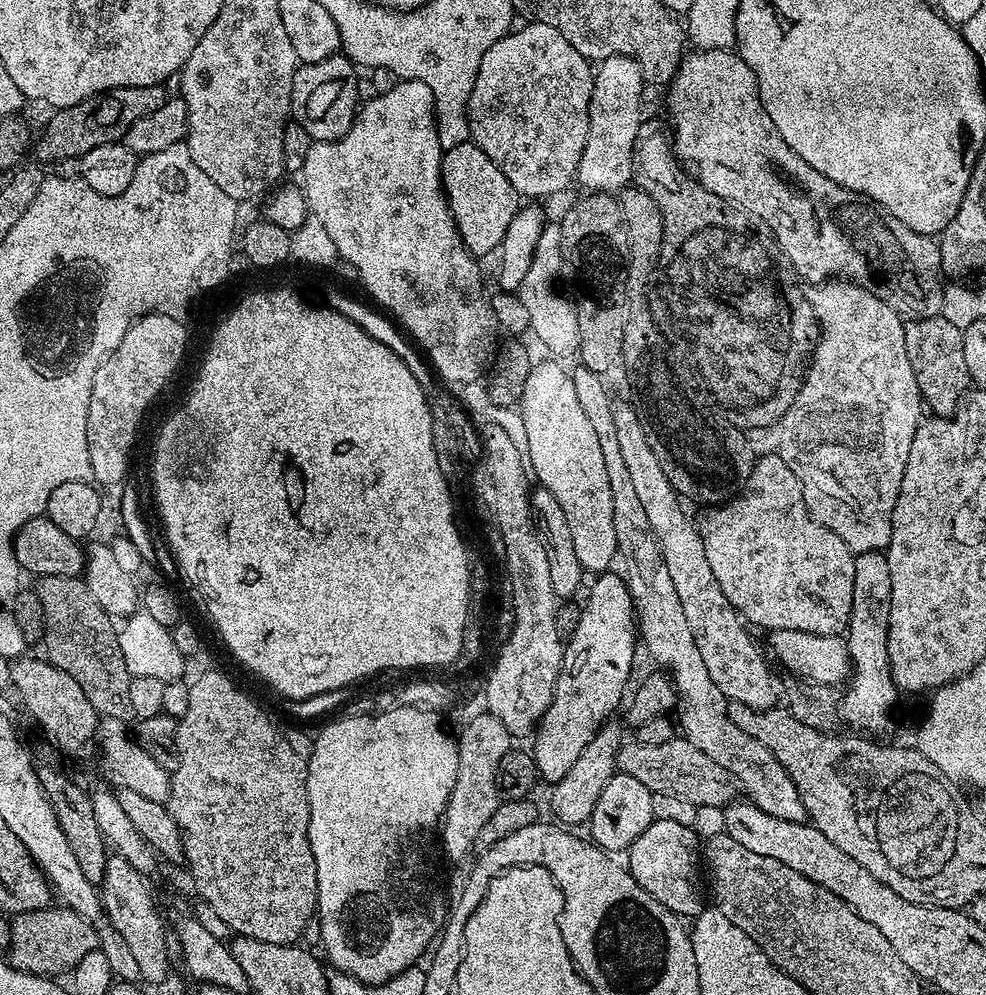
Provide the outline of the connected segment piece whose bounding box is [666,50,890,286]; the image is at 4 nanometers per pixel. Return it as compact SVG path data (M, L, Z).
M692 50L685 55L680 61L680 68L676 72L676 76L672 79L671 84L667 85L668 92L668 116L672 119L672 128L670 127L670 136L674 141L674 155L681 165L703 186L706 190L710 190L714 194L718 194L718 198L727 200L729 205L745 208L752 216L757 216L766 227L772 231L772 236L776 239L775 247L784 251L786 259L792 263L791 271L797 272L800 276L805 276L809 281L809 285L815 286L823 284L825 280L833 278L843 278L850 280L848 272L866 272L868 270L868 262L874 258L870 256L870 252L882 252L888 250L888 236L890 232L884 230L884 226L880 224L880 220L876 218L876 214L864 206L864 197L859 196L856 192L851 192L849 188L838 186L838 182L830 182L830 178L826 178L822 174L818 174L818 170L814 170L814 166L810 166L806 162L802 162L802 158L798 158L798 154L794 154L794 150L790 150L790 146L786 146L786 142L782 138L782 134L778 134L778 130L774 126L774 122L770 122L770 114L766 114L764 104L760 101L760 93L756 90L756 79L750 70L750 66L746 66L746 62L732 50L714 50L713 52L702 52Z

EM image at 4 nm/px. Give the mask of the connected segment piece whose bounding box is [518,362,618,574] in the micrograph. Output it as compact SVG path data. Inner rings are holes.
M533 363L518 403L522 422L526 422L526 460L535 483L550 490L562 506L574 538L574 551L585 573L599 574L609 571L612 559L618 556L606 462L602 462L598 434L594 434L586 410L578 402L569 369L560 365L563 363L552 363L556 364Z

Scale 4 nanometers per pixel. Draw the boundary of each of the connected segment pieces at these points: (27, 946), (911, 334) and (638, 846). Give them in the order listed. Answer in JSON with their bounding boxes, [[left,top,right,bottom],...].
[[8,906,101,978],[904,316,970,416],[626,819,706,918]]

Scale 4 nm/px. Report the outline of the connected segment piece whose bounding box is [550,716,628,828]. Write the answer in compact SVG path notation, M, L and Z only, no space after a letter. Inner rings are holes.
M616 716L608 717L600 727L594 738L586 744L578 758L572 760L572 764L566 774L553 783L550 794L550 804L555 814L553 816L561 825L568 828L576 828L578 824L584 825L591 819L594 808L598 804L599 795L606 788L607 782L615 775L616 754L621 745L626 742L627 725Z

